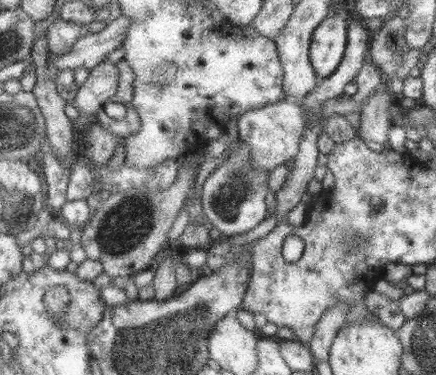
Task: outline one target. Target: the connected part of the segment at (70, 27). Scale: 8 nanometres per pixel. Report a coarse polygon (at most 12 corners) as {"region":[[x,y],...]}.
{"region":[[56,19],[49,27],[53,54],[68,54],[95,25]]}

